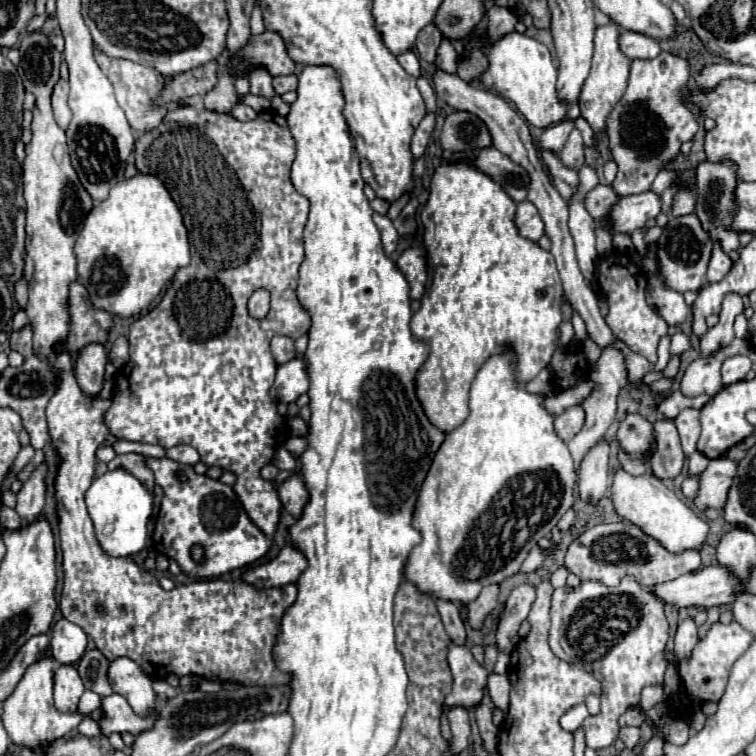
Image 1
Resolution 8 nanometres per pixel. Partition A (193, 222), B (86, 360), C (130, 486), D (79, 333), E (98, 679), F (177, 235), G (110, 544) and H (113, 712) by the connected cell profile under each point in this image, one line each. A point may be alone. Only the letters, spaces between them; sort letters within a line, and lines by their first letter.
A
B
C G
D
E
F
H

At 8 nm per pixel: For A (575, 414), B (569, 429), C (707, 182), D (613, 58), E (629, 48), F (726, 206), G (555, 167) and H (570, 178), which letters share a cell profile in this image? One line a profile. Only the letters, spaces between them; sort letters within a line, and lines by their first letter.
A B
C F
D
E
G H

